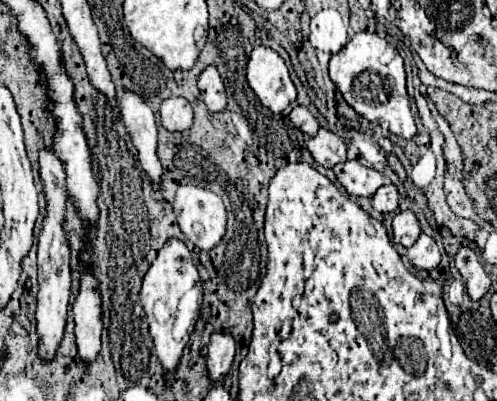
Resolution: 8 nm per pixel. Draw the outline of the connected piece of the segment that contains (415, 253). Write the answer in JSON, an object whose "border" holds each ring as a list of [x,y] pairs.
{"border":[[[421,233],[419,239],[407,249],[407,259],[409,259],[409,263],[411,263],[415,269],[431,271],[431,269],[435,269],[435,267],[439,265],[441,253],[439,253],[437,243],[435,243],[429,235]]]}

